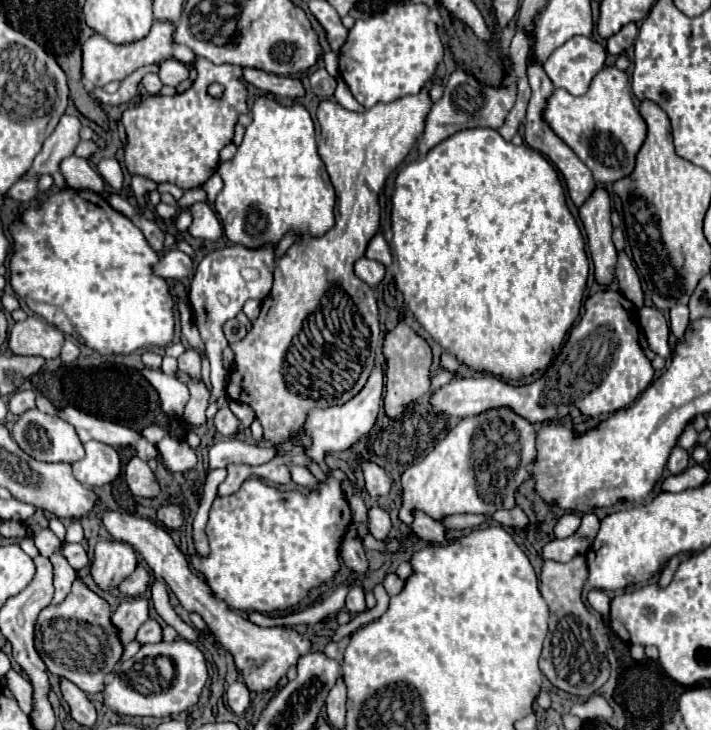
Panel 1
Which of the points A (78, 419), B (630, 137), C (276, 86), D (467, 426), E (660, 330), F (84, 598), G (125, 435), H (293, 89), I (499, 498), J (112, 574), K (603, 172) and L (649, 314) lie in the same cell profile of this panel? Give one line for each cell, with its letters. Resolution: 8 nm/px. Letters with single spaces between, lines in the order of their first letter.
A G
B K
C H
D I
E L
F
J

